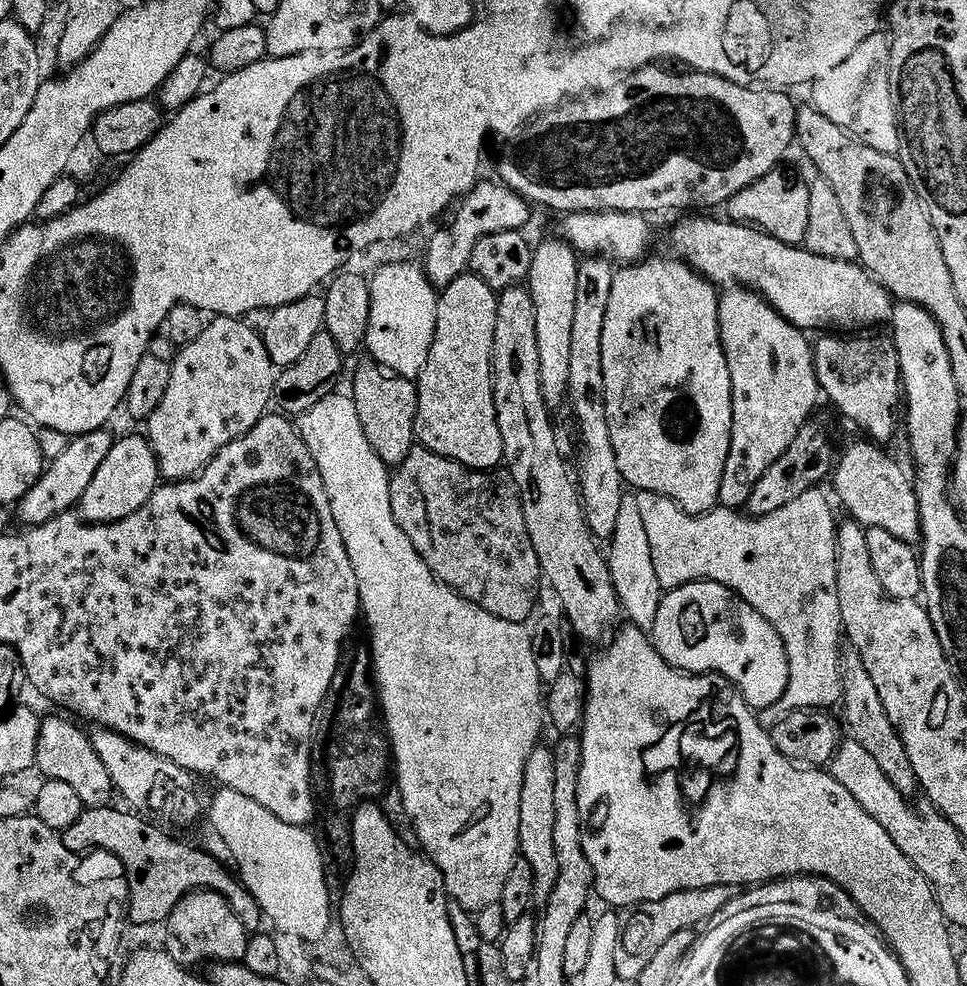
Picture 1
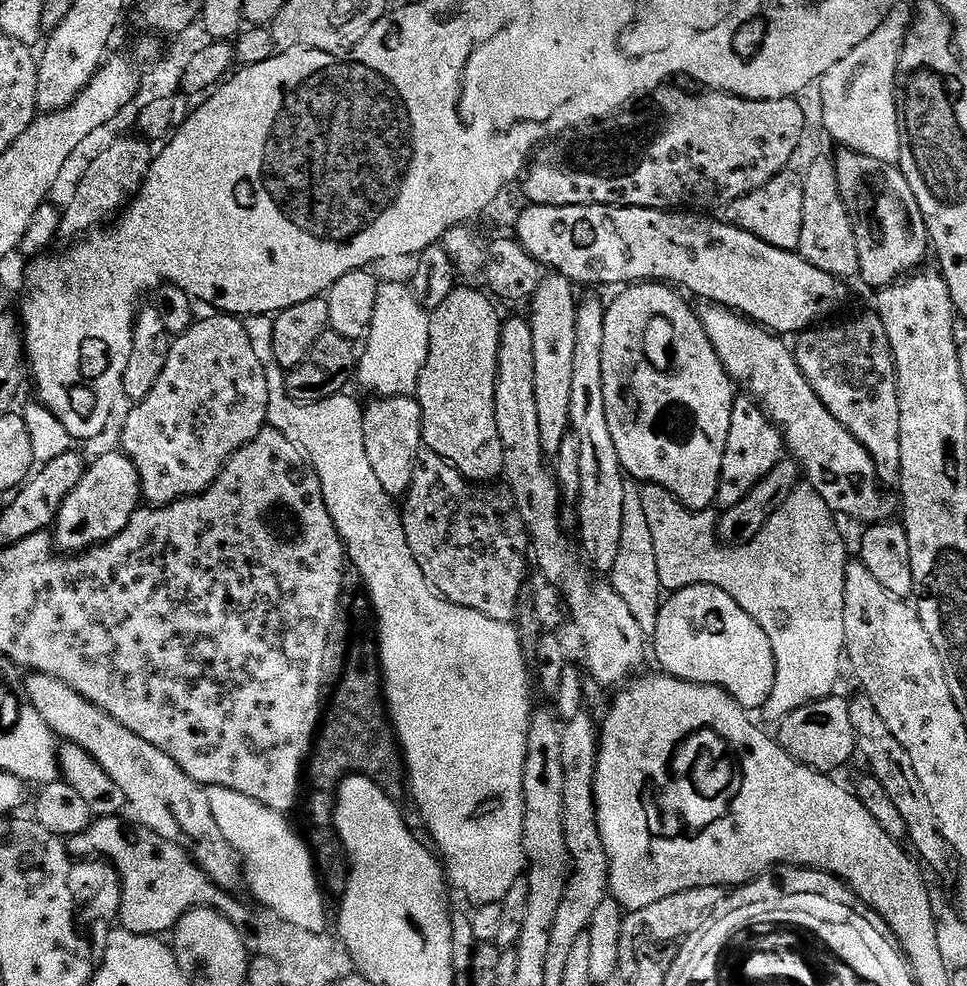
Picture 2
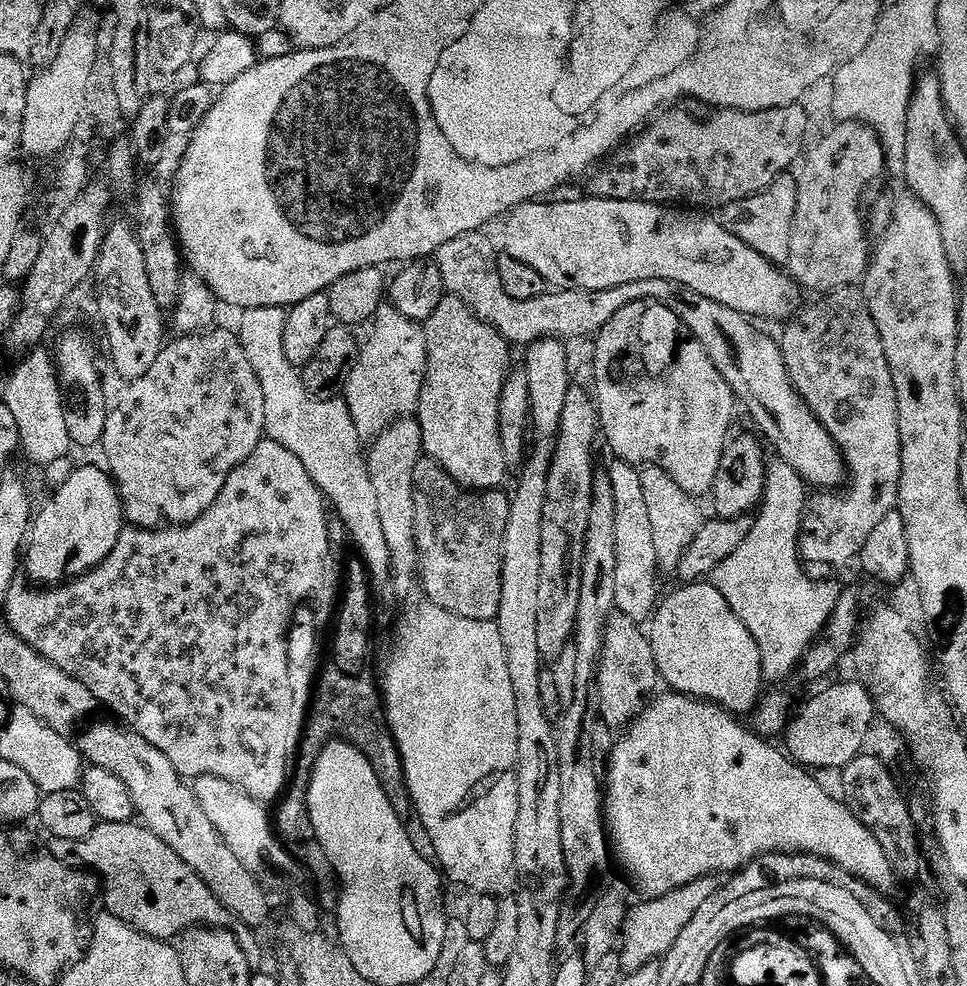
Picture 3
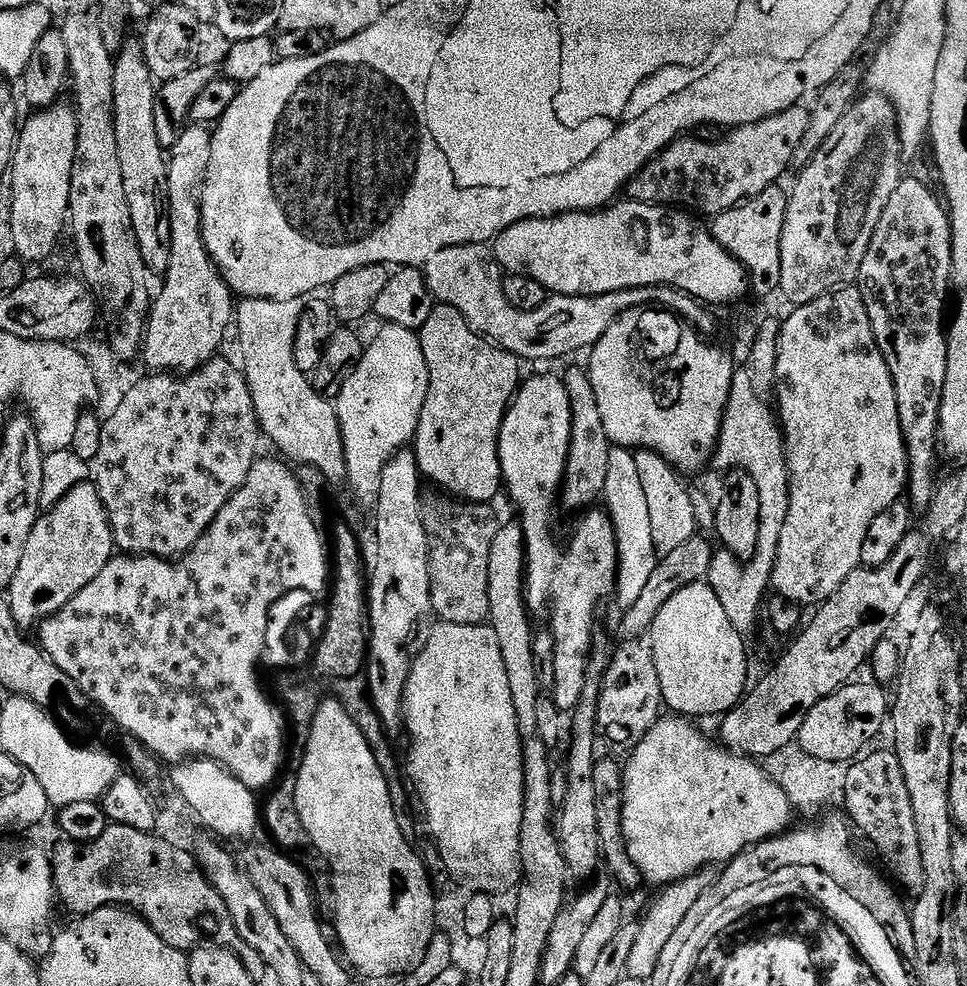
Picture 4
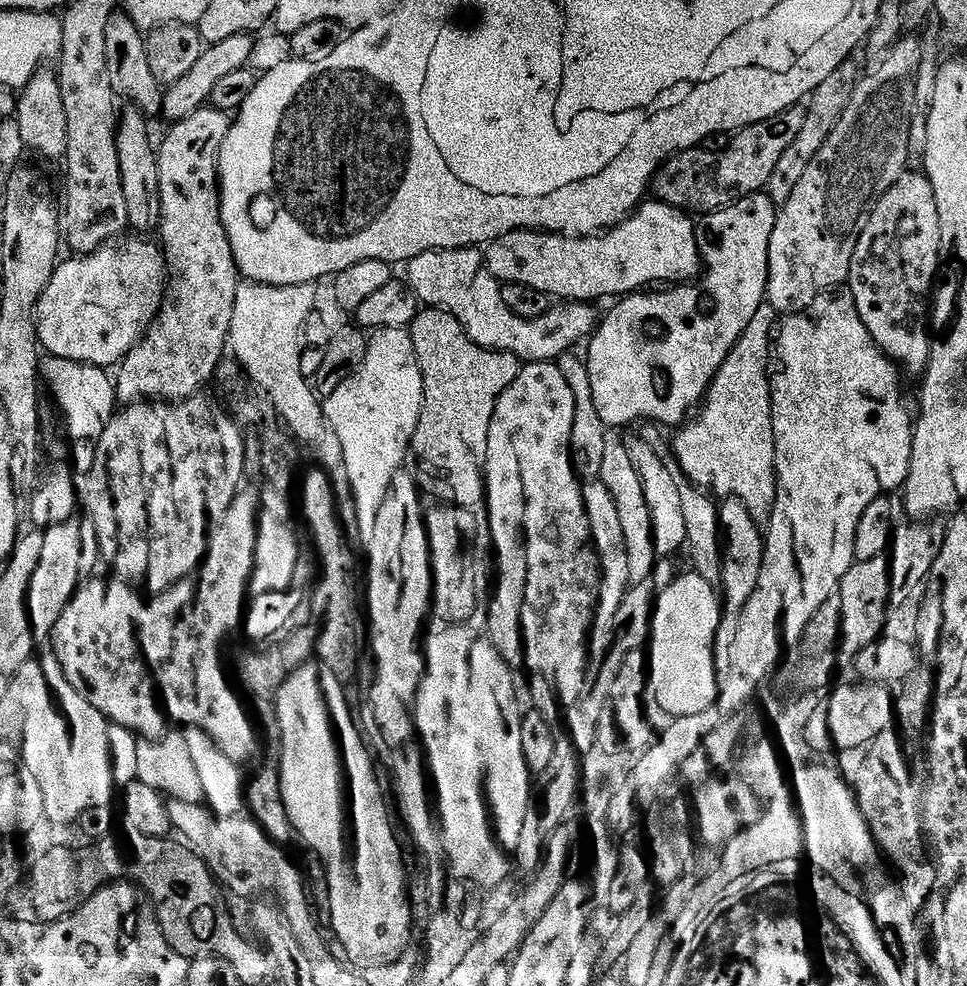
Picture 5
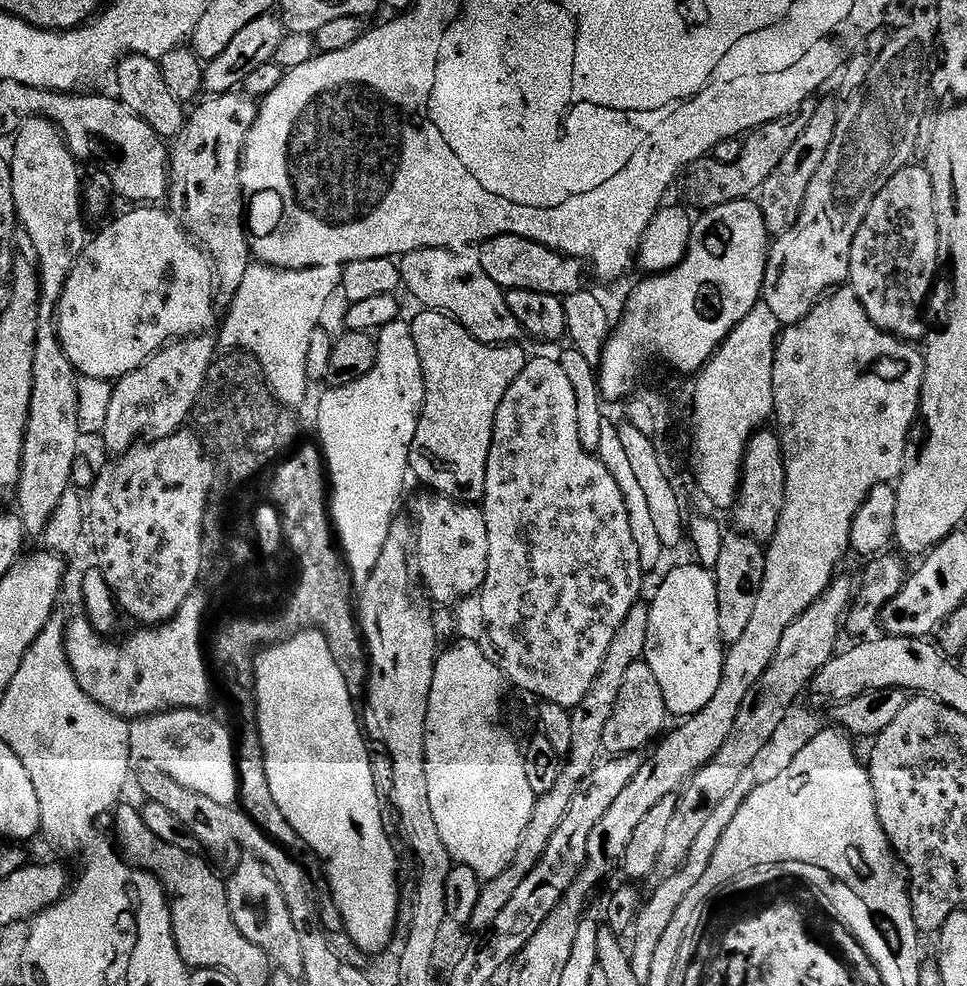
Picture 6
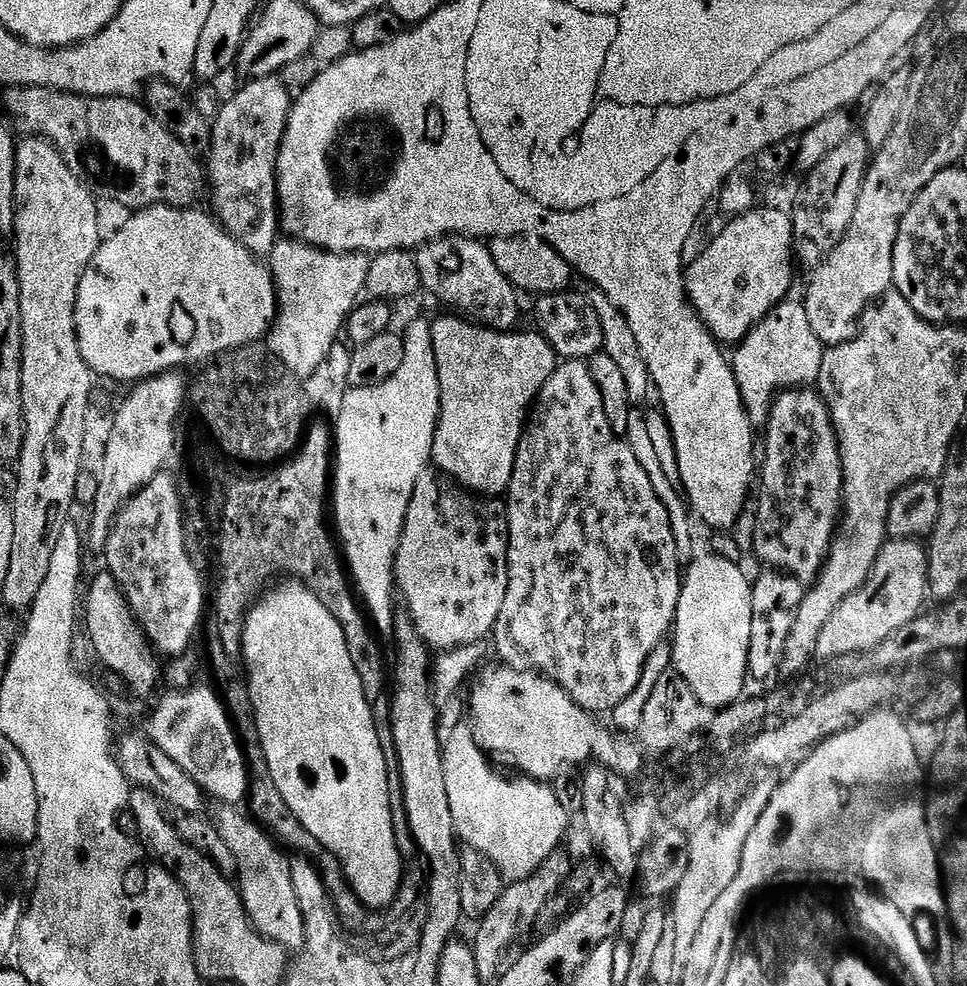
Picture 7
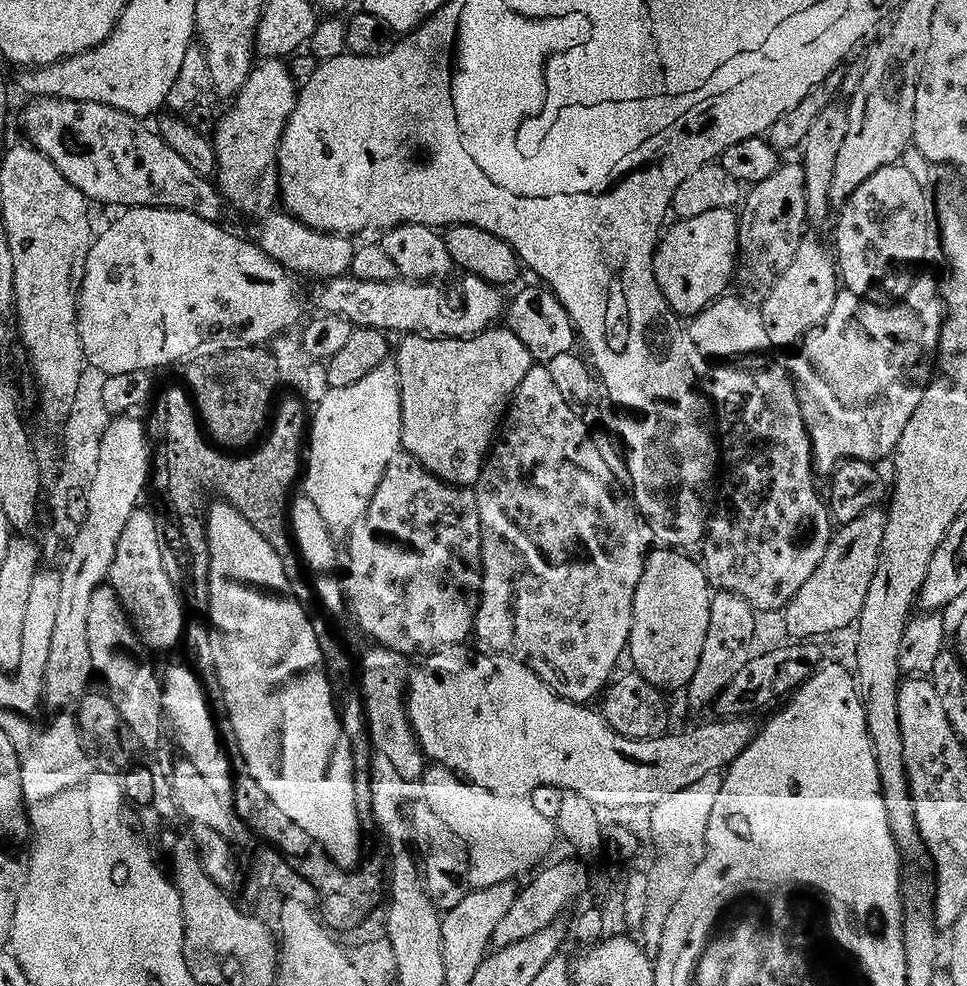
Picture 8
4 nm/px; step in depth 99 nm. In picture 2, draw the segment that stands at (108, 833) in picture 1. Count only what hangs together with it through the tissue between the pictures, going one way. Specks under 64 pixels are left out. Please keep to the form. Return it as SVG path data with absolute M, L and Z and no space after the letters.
M119 815L102 816L93 819L84 832L76 836L69 836L66 840L66 852L69 857L88 856L91 852L97 852L105 856L105 861L110 862L111 867L116 869L120 879L120 911L118 924L123 931L133 932L139 936L155 936L171 933L176 923L185 916L192 908L213 908L220 912L239 932L247 933L252 927L253 913L240 900L235 900L231 891L217 887L215 883L174 842L166 842L154 830L144 827L139 822L131 819L122 820Z

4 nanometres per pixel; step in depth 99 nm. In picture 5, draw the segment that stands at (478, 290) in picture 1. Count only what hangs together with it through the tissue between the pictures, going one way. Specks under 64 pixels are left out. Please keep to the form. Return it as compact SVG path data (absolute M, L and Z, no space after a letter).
M425 307L416 313L414 322L410 329L412 341L414 342L414 354L418 354L418 366L422 370L422 382L424 383L424 401L422 402L422 414L418 418L418 426L414 430L414 438L408 447L408 459L406 461L406 470L414 478L416 487L421 493L433 496L433 501L443 502L448 506L458 508L475 509L475 504L483 505L486 500L486 485L484 482L484 467L486 466L486 442L490 438L490 418L494 418L494 406L498 402L498 398L502 398L502 394L510 386L510 382L514 382L514 378L518 378L522 362L514 354L509 352L494 352L491 348L483 348L478 346L466 334L466 330L462 330L462 326L458 322L458 318L454 318L449 312L445 312L443 308Z

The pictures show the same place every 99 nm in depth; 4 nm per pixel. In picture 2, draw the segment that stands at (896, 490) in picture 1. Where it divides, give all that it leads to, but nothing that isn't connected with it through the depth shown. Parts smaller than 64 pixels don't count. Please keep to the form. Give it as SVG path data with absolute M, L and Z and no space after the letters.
M709 303L704 306L704 309L699 309L698 315L701 328L712 343L712 351L716 353L716 359L720 361L720 366L728 379L733 385L740 387L741 384L742 387L748 388L744 389L747 395L760 405L765 416L780 429L787 455L799 464L807 484L814 490L818 490L818 494L822 494L822 502L826 502L826 506L830 506L833 513L841 517L842 515L853 516L856 520L864 520L865 525L887 521L891 517L888 515L892 512L892 500L884 496L885 489L876 478L876 467L870 454L850 434L850 430L846 430L834 418L834 414L830 414L830 410L822 406L822 398L818 398L810 382L806 382L793 349L789 345L787 348L780 341L783 339L779 335L769 332L767 328L761 328L759 324L729 309L721 308L719 304Z

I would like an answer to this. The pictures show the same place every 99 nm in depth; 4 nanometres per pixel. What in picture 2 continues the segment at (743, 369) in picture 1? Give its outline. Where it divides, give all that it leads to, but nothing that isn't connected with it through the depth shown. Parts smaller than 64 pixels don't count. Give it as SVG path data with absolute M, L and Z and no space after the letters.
M740 395L732 401L730 434L726 438L720 481L716 487L715 507L720 510L742 502L742 498L750 494L753 486L766 474L770 474L770 470L782 459L782 453L785 451L784 437L781 436L780 429L765 416L755 400L747 395Z

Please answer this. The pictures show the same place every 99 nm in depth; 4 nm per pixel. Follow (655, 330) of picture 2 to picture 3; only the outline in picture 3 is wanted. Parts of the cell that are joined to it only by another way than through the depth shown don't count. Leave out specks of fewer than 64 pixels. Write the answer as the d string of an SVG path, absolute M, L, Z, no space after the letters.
M649 301L631 303L630 306L623 307L618 314L614 314L614 318L610 318L607 326L595 337L594 343L596 343L596 365L592 368L593 374L596 375L594 399L596 408L600 411L600 426L603 439L606 444L608 440L613 454L616 455L615 459L625 464L651 466L666 470L666 474L670 474L670 478L674 478L674 482L678 482L678 486L682 486L682 490L686 490L688 496L693 498L707 497L712 491L714 478L718 474L718 466L722 462L724 445L730 439L728 431L732 428L732 415L735 414L736 408L738 412L738 401L733 396L726 378L722 378L722 374L718 374L718 366L714 366L714 362L710 362L706 350L702 350L699 342L685 334L683 324L674 314L674 310Z

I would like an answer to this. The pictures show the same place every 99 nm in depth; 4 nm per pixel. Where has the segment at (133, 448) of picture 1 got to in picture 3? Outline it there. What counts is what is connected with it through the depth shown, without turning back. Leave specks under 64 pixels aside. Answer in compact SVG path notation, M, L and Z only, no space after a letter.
M92 464L73 467L70 478L66 478L66 482L62 482L62 486L51 493L53 496L45 502L44 509L35 513L26 540L26 572L28 568L29 581L40 586L67 584L69 580L75 580L77 576L97 568L108 557L110 550L114 550L126 527L124 507L111 475L103 467L100 468Z

